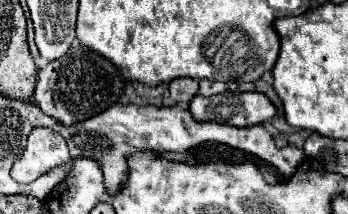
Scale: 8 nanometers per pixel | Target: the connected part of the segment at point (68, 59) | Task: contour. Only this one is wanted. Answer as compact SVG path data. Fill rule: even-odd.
M74 42L68 54L50 62L46 68L38 72L34 98L44 114L56 118L64 126L70 126L104 112L106 108L116 104L120 94L122 94L122 82L116 76L114 64L110 64L100 54L84 48L82 44Z

